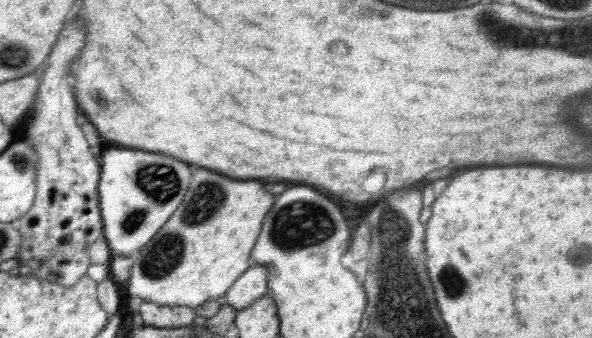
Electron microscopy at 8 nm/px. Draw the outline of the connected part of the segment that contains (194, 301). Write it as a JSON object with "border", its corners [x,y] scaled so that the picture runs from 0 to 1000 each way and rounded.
{"border":[[[346,497],[326,503],[329,509],[306,615],[292,627],[265,692],[228,754],[220,822],[213,837],[218,879],[284,908],[333,911],[350,888],[375,888],[389,846],[422,790],[427,725],[466,583],[427,533],[390,533]]]}

